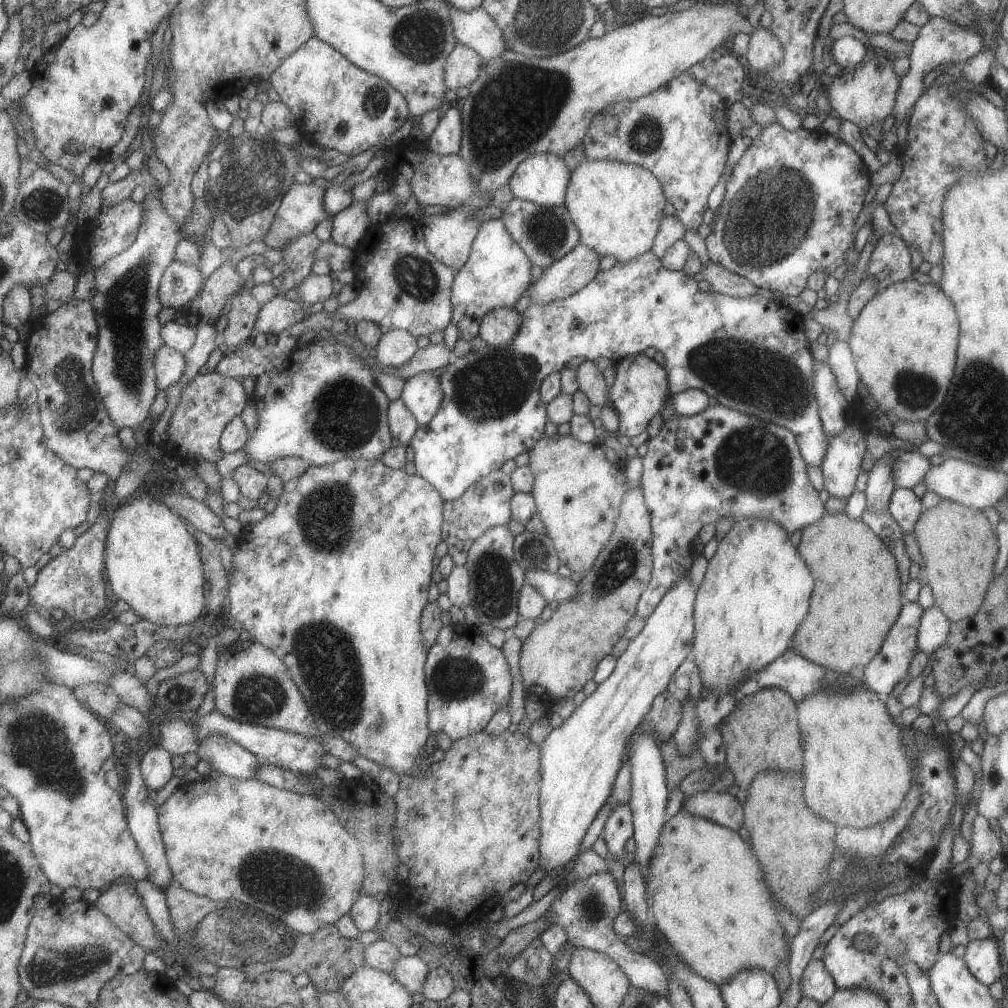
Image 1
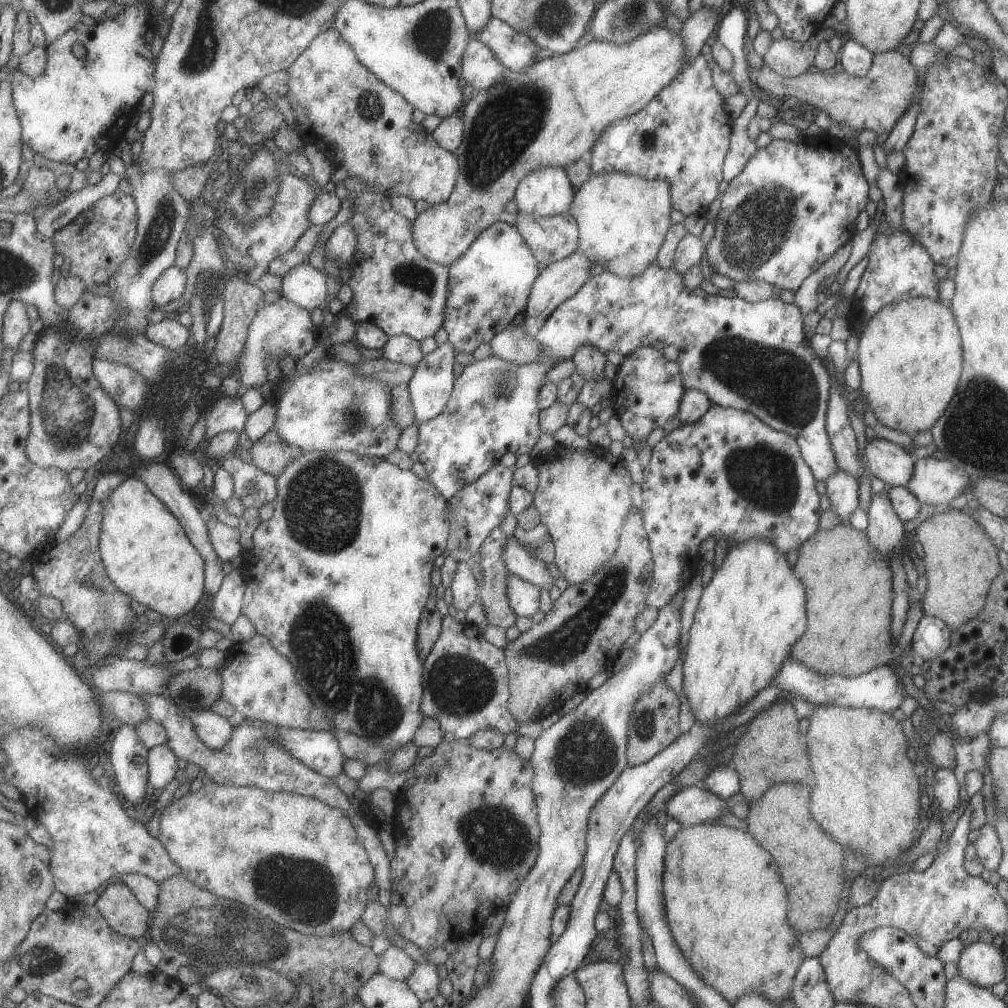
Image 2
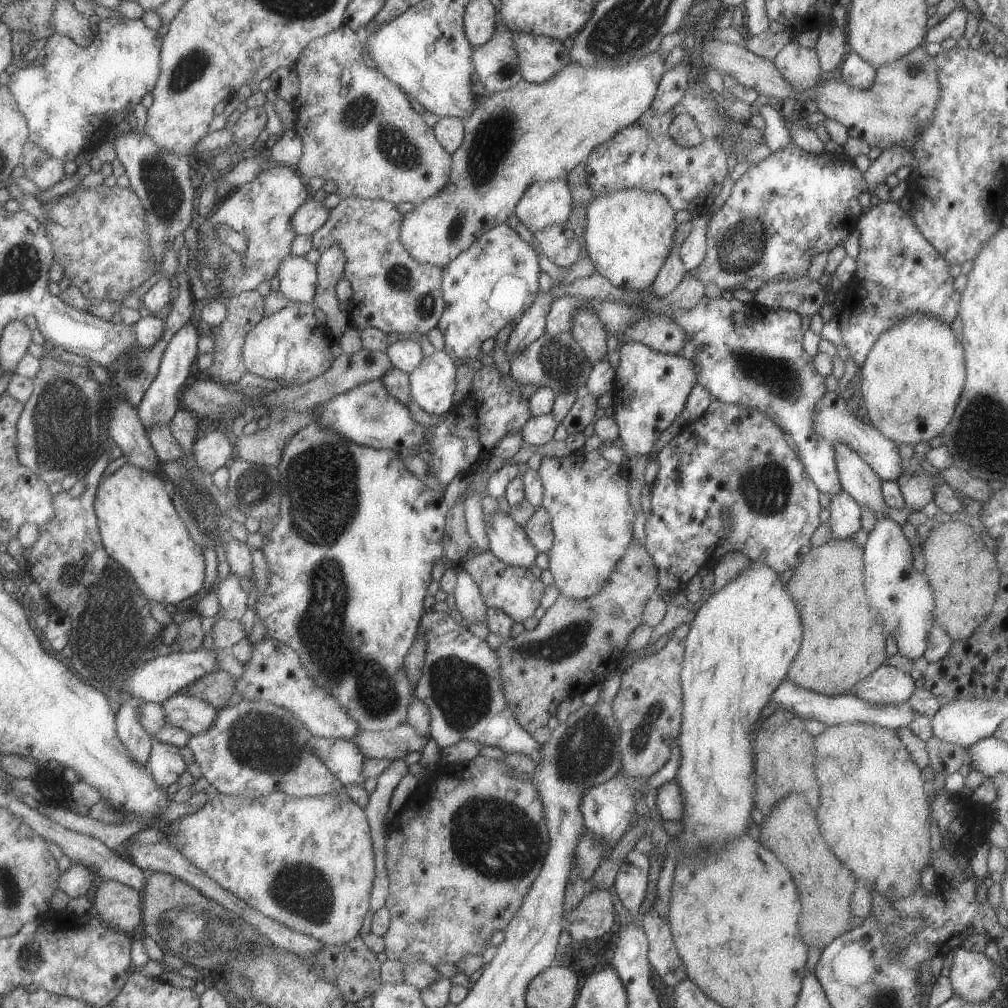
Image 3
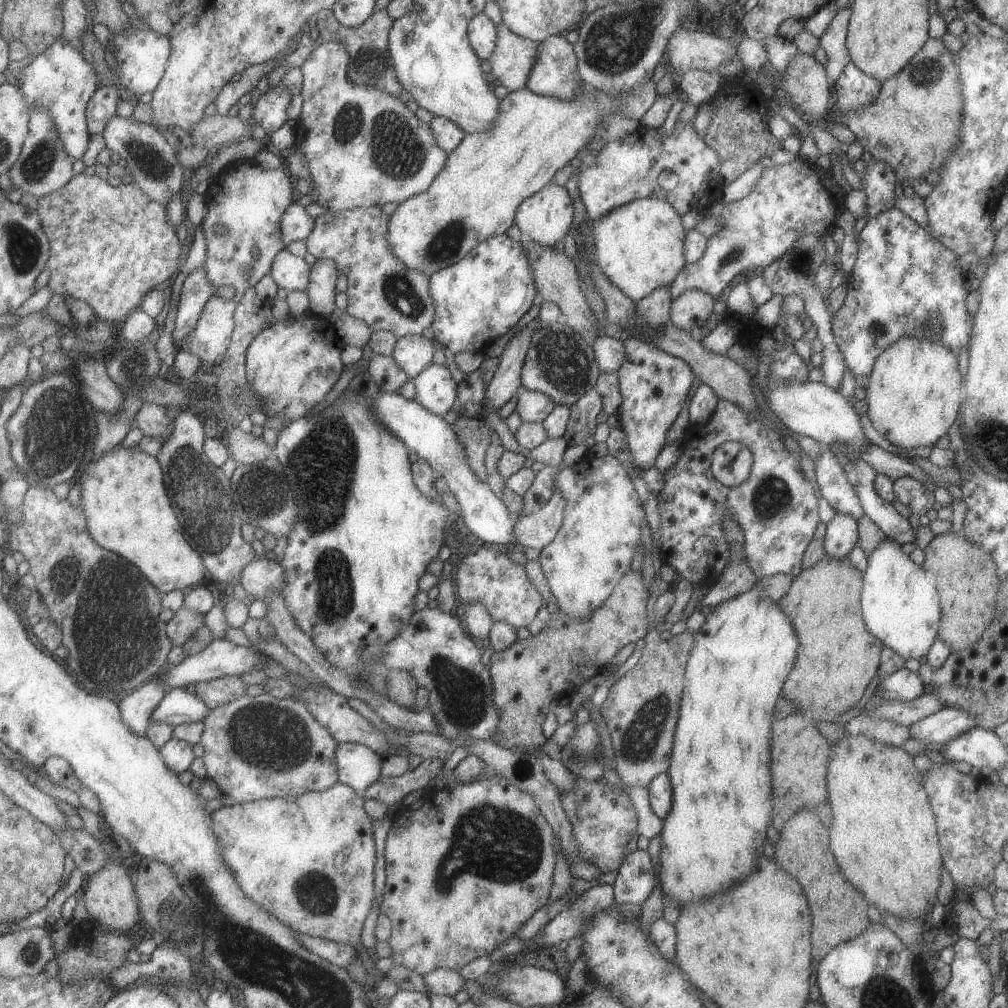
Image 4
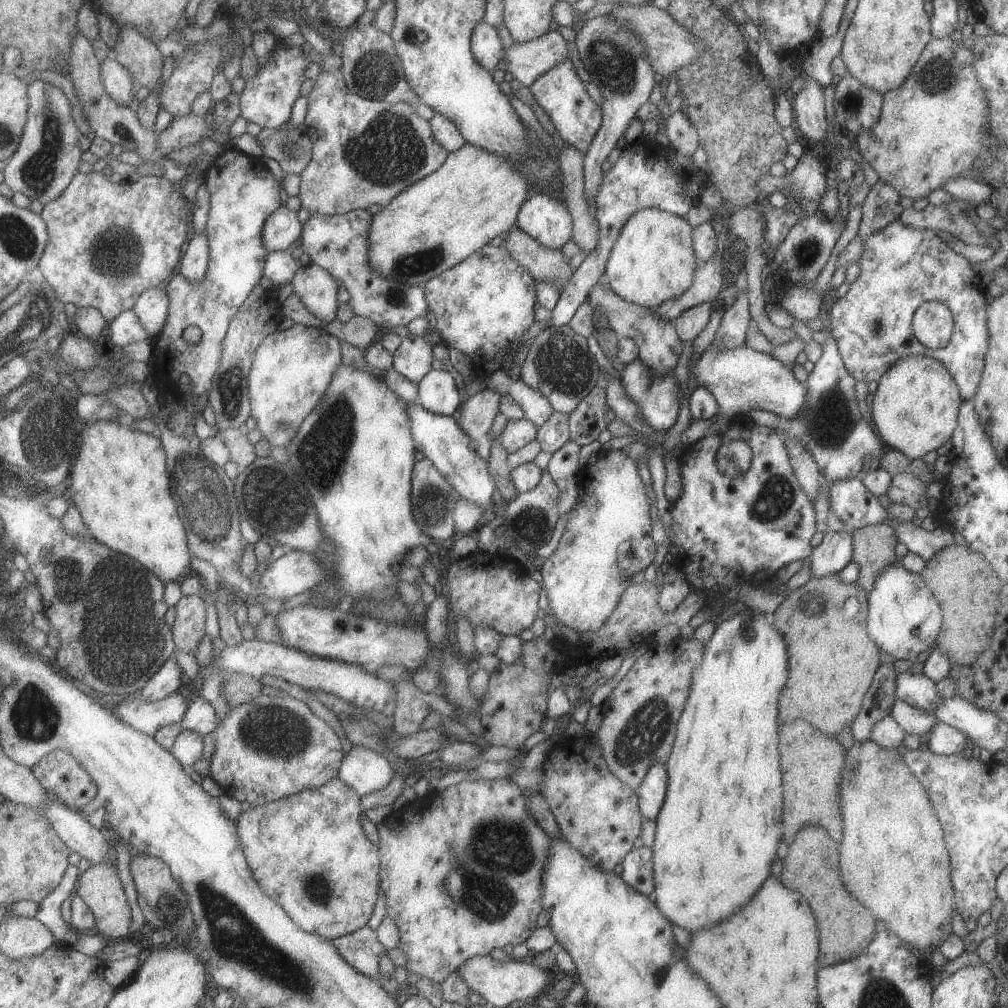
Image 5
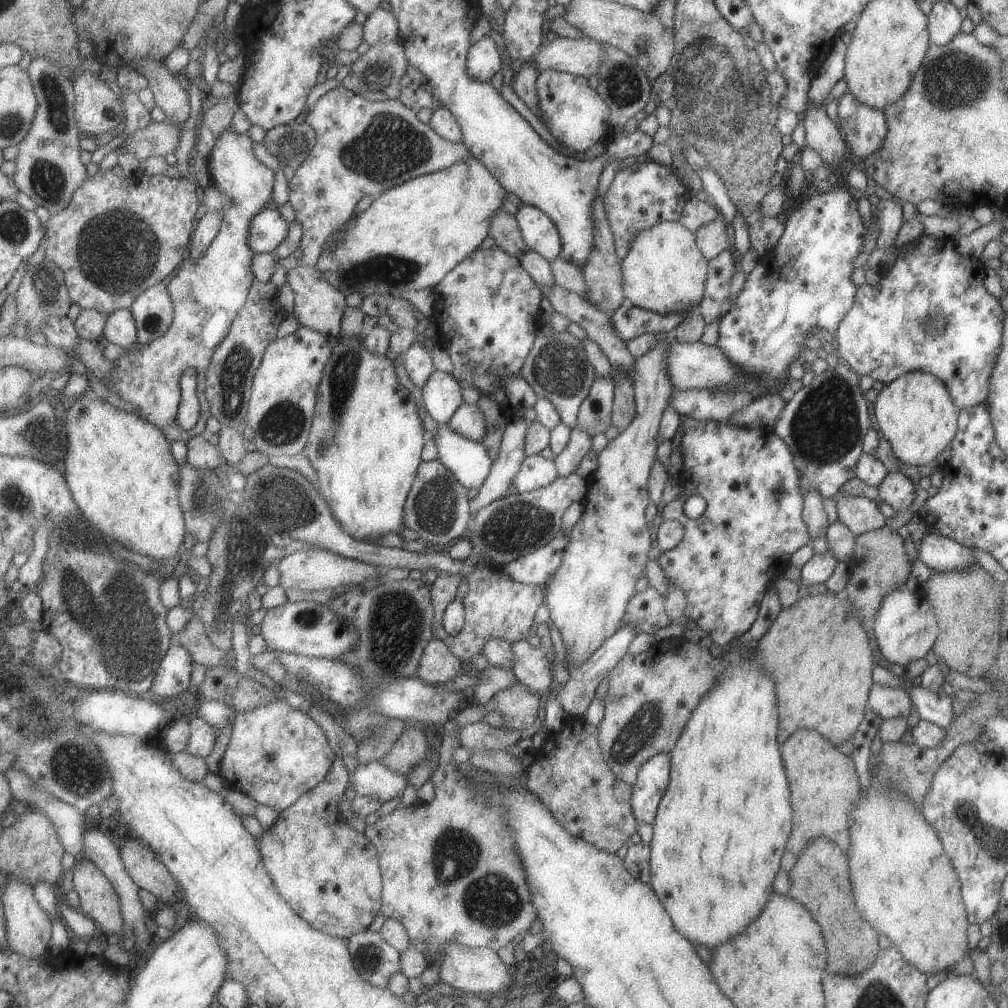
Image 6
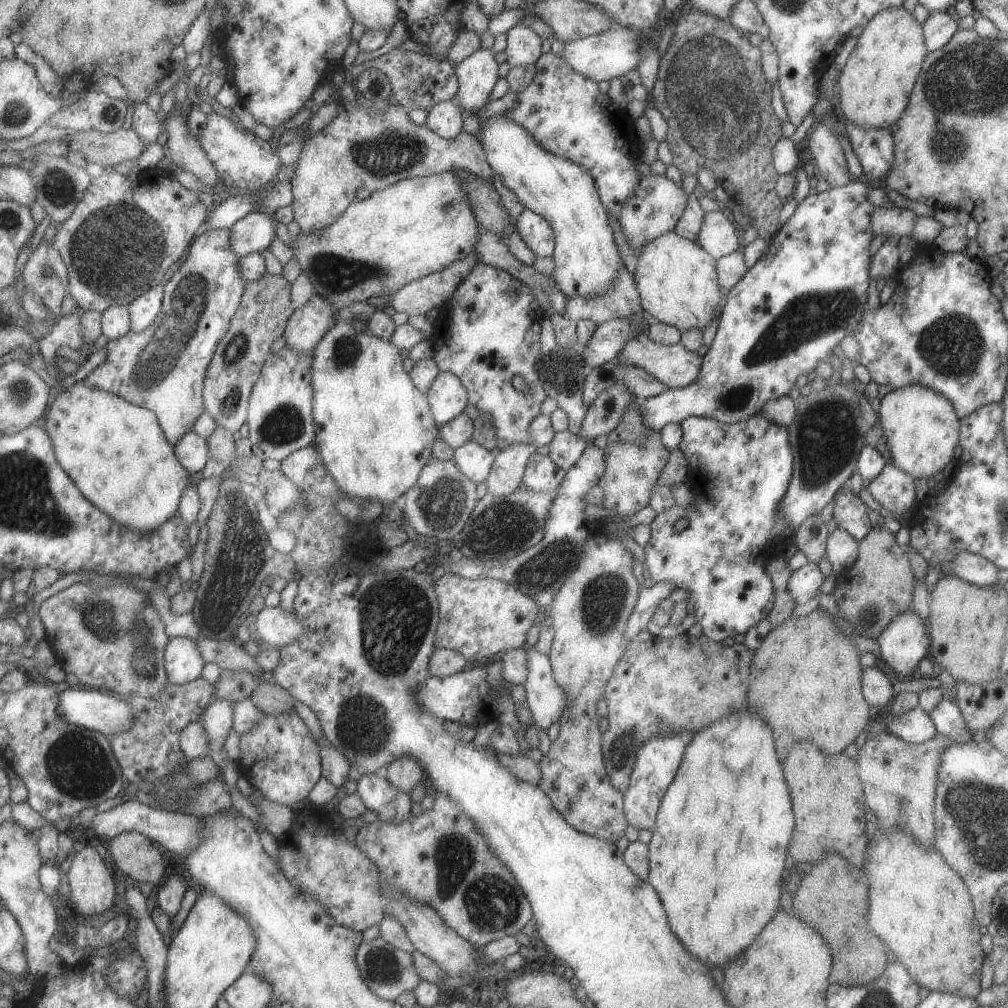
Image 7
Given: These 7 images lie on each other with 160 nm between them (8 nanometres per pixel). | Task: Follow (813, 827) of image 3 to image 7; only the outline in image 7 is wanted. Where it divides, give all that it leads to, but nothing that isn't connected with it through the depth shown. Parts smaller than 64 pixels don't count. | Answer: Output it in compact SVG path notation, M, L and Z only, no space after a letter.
M829 853L818 863L808 866L801 872L801 876L798 889L792 898L793 916L811 926L829 944L833 954L829 982L856 987L879 978L887 964L887 948L868 925L866 874L852 867L837 853Z

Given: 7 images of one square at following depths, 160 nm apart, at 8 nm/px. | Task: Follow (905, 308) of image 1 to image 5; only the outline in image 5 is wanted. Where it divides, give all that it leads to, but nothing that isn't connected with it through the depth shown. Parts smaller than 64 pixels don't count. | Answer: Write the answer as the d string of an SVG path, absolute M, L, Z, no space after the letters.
M909 355L896 360L877 383L878 387L871 402L871 426L887 448L895 449L910 459L921 459L927 452L936 451L943 443L949 441L962 400L957 385L940 362L929 357Z

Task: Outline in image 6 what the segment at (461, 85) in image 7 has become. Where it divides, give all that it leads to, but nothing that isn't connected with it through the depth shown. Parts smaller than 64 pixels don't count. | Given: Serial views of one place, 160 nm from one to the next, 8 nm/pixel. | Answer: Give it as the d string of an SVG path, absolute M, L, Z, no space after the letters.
M490 37L481 38L468 48L465 72L470 79L489 83L499 70L500 52Z

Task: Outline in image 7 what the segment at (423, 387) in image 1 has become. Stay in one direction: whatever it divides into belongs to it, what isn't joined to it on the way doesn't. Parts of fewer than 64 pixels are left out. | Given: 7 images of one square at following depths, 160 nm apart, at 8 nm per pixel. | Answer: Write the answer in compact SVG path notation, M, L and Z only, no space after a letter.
M447 371L437 373L426 397L437 426L461 414L468 403L466 390L460 380Z

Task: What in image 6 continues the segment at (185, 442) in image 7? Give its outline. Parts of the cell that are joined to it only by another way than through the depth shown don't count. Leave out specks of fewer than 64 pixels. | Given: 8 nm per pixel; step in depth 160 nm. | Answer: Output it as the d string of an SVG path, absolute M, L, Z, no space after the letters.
M207 434L196 436L187 444L187 462L195 469L210 469L222 472L221 462L227 464L219 446L213 446L207 440Z

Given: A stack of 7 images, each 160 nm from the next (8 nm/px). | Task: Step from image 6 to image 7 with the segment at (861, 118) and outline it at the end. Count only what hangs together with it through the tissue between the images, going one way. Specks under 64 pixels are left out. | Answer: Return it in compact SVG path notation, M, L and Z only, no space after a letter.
M847 122L844 128L865 178L871 186L883 187L894 161L894 142L889 128L864 129Z

